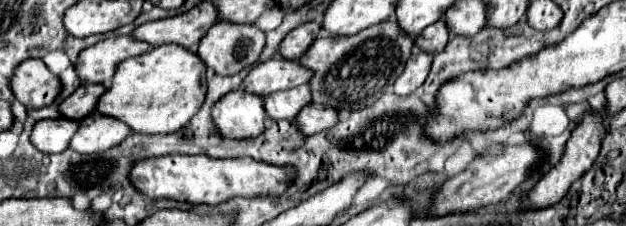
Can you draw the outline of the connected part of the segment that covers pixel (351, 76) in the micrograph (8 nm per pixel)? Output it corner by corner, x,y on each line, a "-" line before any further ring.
395,18
369,26
359,34
349,38
333,38
331,34
321,34
311,50
299,60
305,68
311,68
315,76
309,86
313,92
313,102
331,104
339,110
357,110
373,104
393,86
403,64
413,52
415,38
405,34

